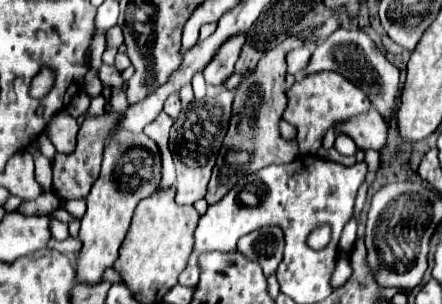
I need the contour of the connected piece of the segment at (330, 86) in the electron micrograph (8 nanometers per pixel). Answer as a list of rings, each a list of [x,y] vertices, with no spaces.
[[[322,71],[322,73],[314,73],[310,77],[298,79],[288,91],[288,105],[284,111],[284,119],[296,127],[298,131],[298,147],[302,155],[316,155],[320,145],[322,145],[322,137],[324,133],[334,127],[338,121],[346,121],[346,117],[358,115],[358,113],[366,113],[370,109],[370,99],[366,97],[366,93],[362,89],[358,89],[356,85],[352,85],[346,77],[342,77],[340,73],[334,71]]]

